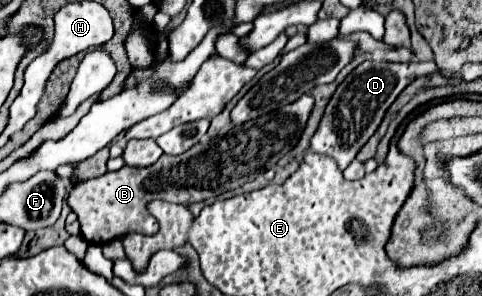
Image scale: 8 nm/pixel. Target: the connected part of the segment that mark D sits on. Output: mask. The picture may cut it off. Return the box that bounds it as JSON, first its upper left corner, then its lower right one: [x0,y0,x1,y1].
[309,62,439,170]

